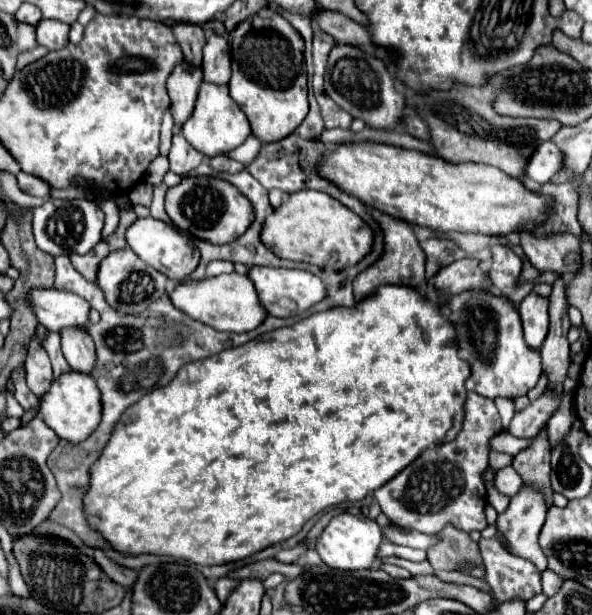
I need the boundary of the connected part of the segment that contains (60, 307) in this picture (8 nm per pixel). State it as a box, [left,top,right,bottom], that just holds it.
[27,288,89,332]

